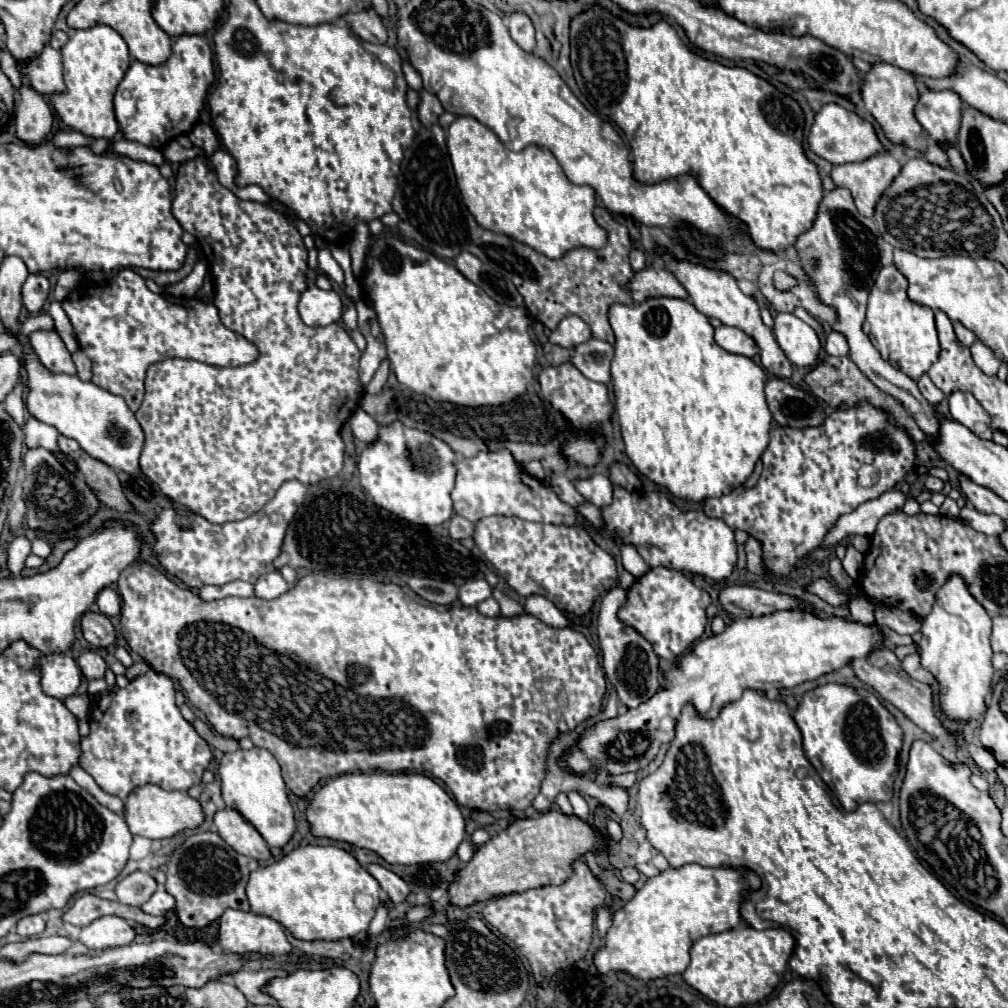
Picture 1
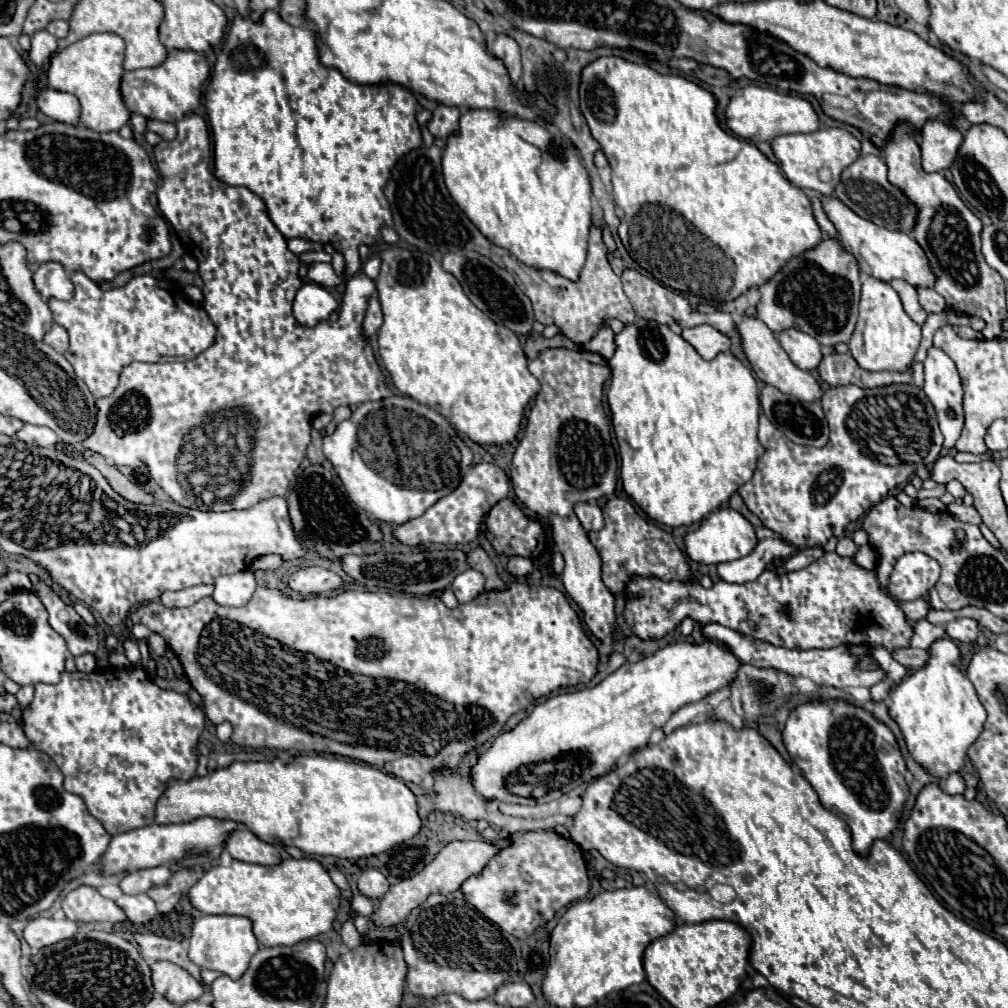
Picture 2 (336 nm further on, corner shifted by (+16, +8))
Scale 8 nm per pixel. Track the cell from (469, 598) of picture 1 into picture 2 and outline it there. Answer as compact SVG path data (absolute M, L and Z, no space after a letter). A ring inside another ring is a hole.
M470 568L454 578L452 590L454 590L458 602L470 602L484 590L484 576L478 570Z

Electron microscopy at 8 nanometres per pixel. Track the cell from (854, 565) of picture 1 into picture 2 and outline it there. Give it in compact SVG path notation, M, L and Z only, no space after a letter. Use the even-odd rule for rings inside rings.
M844 536L844 538L838 542L838 546L836 546L836 552L838 552L840 556L854 556L854 554L858 552L858 546L852 542L852 538Z

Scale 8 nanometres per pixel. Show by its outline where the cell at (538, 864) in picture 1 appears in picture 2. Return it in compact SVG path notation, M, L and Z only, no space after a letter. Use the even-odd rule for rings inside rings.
M474 840L474 842L450 842L446 844L438 856L428 864L424 866L416 876L408 878L408 880L402 880L400 884L394 884L390 886L388 894L378 902L376 910L368 916L368 922L374 924L376 928L396 928L404 922L404 918L410 914L410 910L418 908L430 894L452 894L456 892L462 882L472 876L472 874L480 874L480 870L488 864L490 858L494 858L494 854L504 848L506 844L498 842L498 844L486 844L482 840Z

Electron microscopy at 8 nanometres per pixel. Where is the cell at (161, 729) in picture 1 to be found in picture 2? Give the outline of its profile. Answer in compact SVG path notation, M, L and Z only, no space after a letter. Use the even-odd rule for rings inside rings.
M128 666L128 668L110 668L110 670L100 670L100 672L92 672L92 674L82 674L82 672L64 672L60 684L36 684L36 696L30 702L30 706L22 712L22 724L24 724L24 734L28 736L28 740L32 742L32 746L36 750L44 750L60 768L60 772L64 774L64 788L70 794L80 796L90 814L94 818L98 818L102 822L102 826L106 828L108 834L116 836L134 828L142 828L154 822L154 808L156 808L156 800L164 794L166 784L172 780L192 780L196 774L196 760L198 760L198 738L204 730L204 712L200 706L196 706L194 702L190 704L188 694L180 694L176 690L164 690L160 686L156 686L144 670Z

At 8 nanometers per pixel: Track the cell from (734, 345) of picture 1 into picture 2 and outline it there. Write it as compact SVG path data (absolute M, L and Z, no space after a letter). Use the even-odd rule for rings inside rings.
M708 324L682 330L682 338L686 342L690 342L704 360L712 360L716 354L728 352L730 344L732 344L728 336L724 336L722 332L718 332L716 328L708 326Z

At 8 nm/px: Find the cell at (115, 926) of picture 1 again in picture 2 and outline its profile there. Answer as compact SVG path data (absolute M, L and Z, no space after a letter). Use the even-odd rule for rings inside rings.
M34 918L24 928L24 940L32 948L44 948L56 944L64 938L72 938L78 932L78 924L72 920L54 920L54 918Z

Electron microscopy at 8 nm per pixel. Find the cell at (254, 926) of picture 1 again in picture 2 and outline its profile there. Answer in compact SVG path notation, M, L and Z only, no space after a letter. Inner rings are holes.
M202 916L194 926L192 926L192 938L190 938L190 948L188 948L188 958L198 964L200 968L216 970L232 980L240 978L248 964L250 958L258 952L258 942L252 932L252 922L242 916Z

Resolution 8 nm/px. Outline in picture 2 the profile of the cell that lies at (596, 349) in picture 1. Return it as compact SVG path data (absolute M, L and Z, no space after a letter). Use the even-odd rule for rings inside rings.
M602 328L586 346L586 350L596 352L600 356L604 356L606 360L612 358L612 354L616 352L616 342L614 342L614 332L610 328Z

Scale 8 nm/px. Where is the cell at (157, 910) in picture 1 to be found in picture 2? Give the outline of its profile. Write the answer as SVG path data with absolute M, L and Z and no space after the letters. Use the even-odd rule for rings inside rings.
M136 894L136 896L120 896L116 904L126 912L128 920L134 924L144 924L150 922L156 916L156 904L146 896L146 894Z

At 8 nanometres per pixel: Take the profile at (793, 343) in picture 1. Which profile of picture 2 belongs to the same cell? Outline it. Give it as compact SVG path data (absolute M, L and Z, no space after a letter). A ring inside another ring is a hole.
M788 328L778 334L778 342L800 370L810 372L810 370L818 368L818 364L822 360L822 352L820 352L820 344L810 334Z

